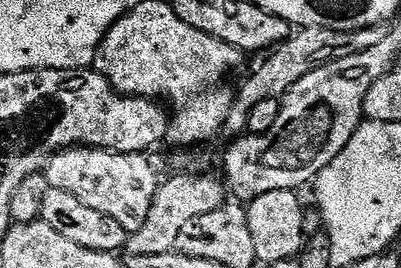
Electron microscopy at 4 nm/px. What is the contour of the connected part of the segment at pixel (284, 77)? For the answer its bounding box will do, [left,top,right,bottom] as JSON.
[224,26,385,134]

